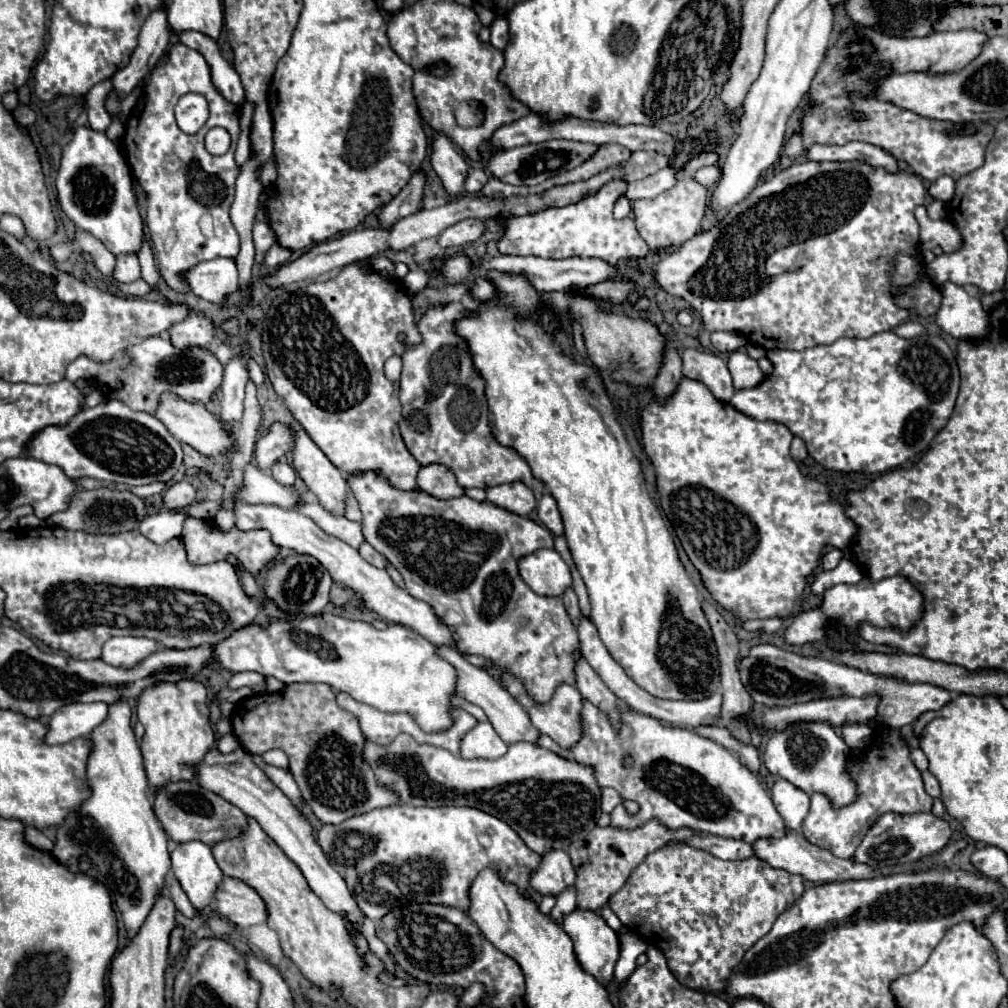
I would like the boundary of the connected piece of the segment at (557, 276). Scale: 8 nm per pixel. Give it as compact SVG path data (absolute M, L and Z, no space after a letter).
M496 256L496 258L484 260L480 268L482 270L504 270L510 274L528 274L528 278L532 278L532 286L536 286L536 290L540 290L540 292L556 292L556 290L568 292L572 288L586 288L586 286L594 286L598 282L620 276L618 266L610 266L608 262L604 262L600 258L544 260L544 258L536 258L536 256Z

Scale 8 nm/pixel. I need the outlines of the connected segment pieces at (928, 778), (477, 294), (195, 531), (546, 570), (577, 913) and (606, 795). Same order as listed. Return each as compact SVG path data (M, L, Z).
M924 772L924 788L926 792L932 796L932 798L940 798L940 786L938 786L938 780L930 774L930 772Z
M476 278L470 288L470 294L476 300L492 300L496 298L496 288L492 286L492 282L488 282L488 278Z
M196 518L184 522L182 542L188 550L190 562L218 562L218 560L224 560L226 554L236 554L238 560L242 562L242 566L252 574L258 574L278 554L278 546L272 546L272 542L268 542L268 534L264 534L264 530L240 532L240 530L232 528L228 534L224 534L218 530L218 526L210 526L208 522L200 522Z
M536 550L520 560L520 576L540 596L562 596L572 588L570 566L556 550Z
M574 910L572 914L568 914L564 918L562 926L564 926L564 932L574 942L574 954L576 954L576 960L582 966L582 970L588 972L590 976L594 976L598 984L608 986L612 976L614 976L616 960L620 956L618 934L604 922L602 916L598 916L596 912L590 912L590 910Z
M602 788L602 812L610 814L620 804L620 794L612 788Z

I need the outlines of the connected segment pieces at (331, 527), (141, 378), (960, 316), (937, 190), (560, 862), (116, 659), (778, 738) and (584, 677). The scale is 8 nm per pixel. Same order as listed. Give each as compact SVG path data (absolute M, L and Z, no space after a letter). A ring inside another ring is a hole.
M314 500L304 502L304 506L300 506L300 512L302 512L304 516L312 518L324 532L328 532L328 534L344 540L344 542L350 544L352 548L358 548L358 546L362 544L362 540L364 540L362 528L360 528L358 522L352 522L352 520L348 520L348 518L344 518L344 516L334 516L334 514L330 514L324 506L320 506L320 504L314 502Z
M152 336L128 348L122 358L112 362L98 364L98 362L92 362L90 358L76 358L66 370L66 380L70 382L76 382L80 378L92 380L102 388L106 398L120 398L132 410L150 414L152 410L156 410L156 398L160 398L160 394L164 392L180 394L180 398L188 398L190 402L208 402L210 396L220 390L222 372L224 368L220 366L220 362L216 362L212 352L208 350L182 352L182 350L176 350L168 342L168 338ZM128 354L132 354L132 366L128 366L128 370L120 370Z
M952 282L942 286L942 304L936 314L936 322L944 332L964 340L984 338L990 330L990 318L982 310L980 300Z
M940 176L938 180L932 182L932 186L928 188L930 196L936 198L936 200L942 200L942 202L950 202L952 196L954 196L954 180L950 176Z
M550 850L542 856L542 864L534 870L530 886L542 896L558 896L562 890L574 886L576 872L570 856L564 850Z
M120 636L110 638L104 644L102 660L112 666L136 666L140 658L156 652L156 642L150 638L134 638L134 636Z
M794 722L770 736L764 750L764 764L774 776L788 780L802 790L808 790L808 794L822 792L828 794L834 806L844 806L856 800L856 782L852 782L844 770L848 752L848 746L844 746L844 740L830 728L830 724Z
M584 656L576 660L574 676L576 676L576 688L580 690L582 698L588 698L592 704L600 706L600 710L608 710L608 714L612 714L612 722L616 722L618 698L610 692L610 688L602 682L602 678L592 670L592 666L586 662Z

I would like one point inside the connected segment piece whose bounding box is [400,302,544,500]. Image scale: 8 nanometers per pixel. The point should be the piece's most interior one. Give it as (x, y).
(444, 421)

